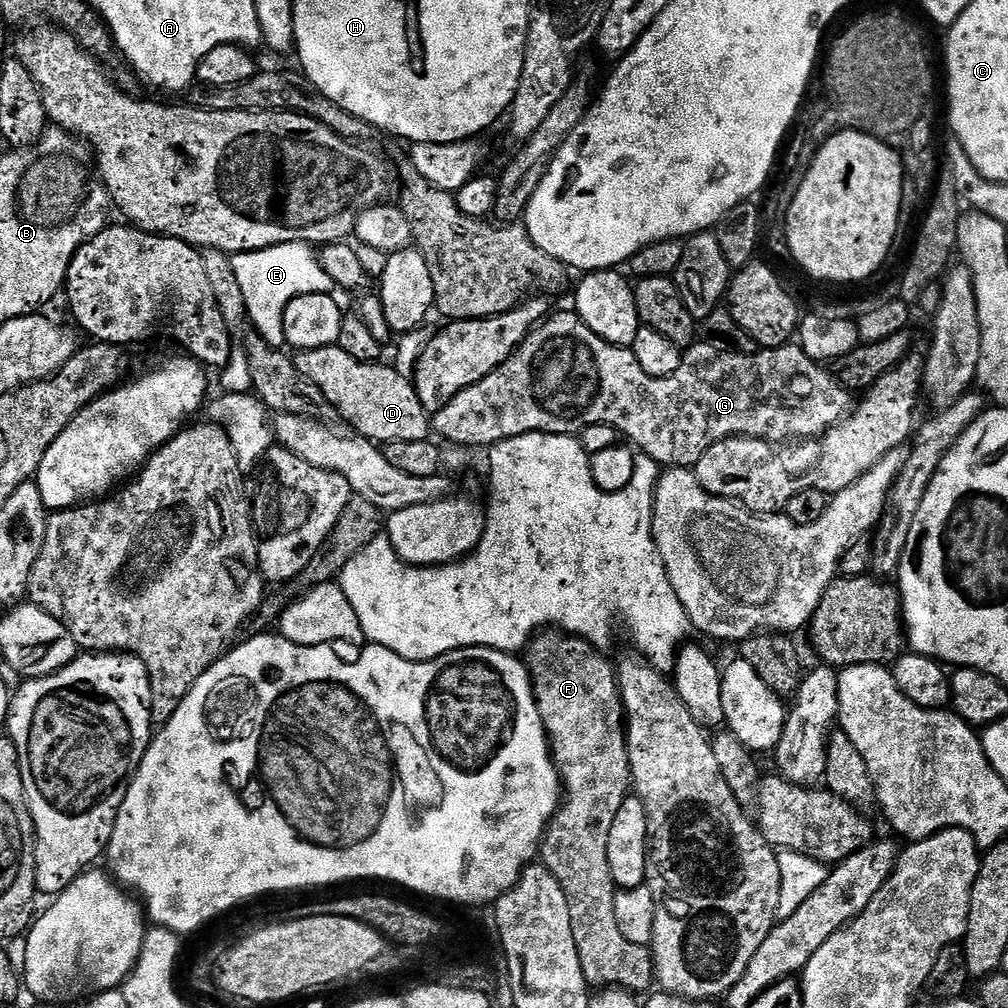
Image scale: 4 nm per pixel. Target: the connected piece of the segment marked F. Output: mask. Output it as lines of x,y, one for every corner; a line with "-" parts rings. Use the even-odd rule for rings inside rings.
541,630
528,641
526,649
526,663
528,665
528,677
532,680
532,693
538,706
538,714
544,723
544,729
548,735
548,746
552,749
552,761
556,764
556,773
560,775
562,785
562,803
552,815
552,821
544,831
544,838
538,845
538,860
545,868
558,878
558,886
562,886
562,894
566,896
566,906
570,906
570,930
574,930
574,946
578,950
578,962
582,964
582,974
586,982
596,990
606,988
623,988
633,994
647,993
648,987
654,984
654,969
652,966
652,953
643,944
626,942
622,930
618,930
618,922
614,922
614,898
617,894
615,882
610,878
610,864
606,858
606,845
610,842
610,826
614,826
614,817
622,806
622,802
633,791
632,771
630,770
630,758
628,757
628,738
626,735
626,717
624,715
624,702
620,698
620,685
618,672
607,660
605,653
596,648
590,642
586,642
580,636
572,636
569,632
559,630

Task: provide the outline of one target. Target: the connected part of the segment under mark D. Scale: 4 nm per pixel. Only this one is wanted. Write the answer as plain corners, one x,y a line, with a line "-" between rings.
338,346
331,348
305,348
297,351
294,356
296,369
303,374
307,380
326,398
326,402
331,404
333,409
349,424
351,431
357,436
364,436
366,439
383,446
394,442
418,442
427,440
430,436
430,414
422,406
422,402
416,393
416,385
396,367
384,365
384,362
367,364
358,362
358,358
350,358
346,350

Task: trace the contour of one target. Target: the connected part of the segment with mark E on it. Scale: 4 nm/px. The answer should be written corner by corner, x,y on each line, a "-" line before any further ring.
303,242
275,244
261,252
238,252
232,256
232,265
238,286
242,286
249,321
254,322
256,333
272,348
285,347
284,311
290,301
315,292
331,293
334,288
330,274
320,265
317,249

